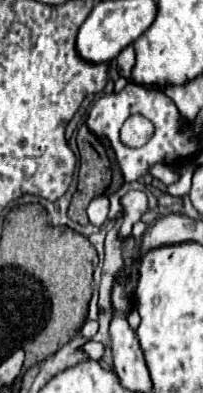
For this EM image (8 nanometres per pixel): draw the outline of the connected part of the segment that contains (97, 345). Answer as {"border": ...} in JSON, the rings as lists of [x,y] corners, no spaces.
{"border":[[[87,341],[85,345],[81,345],[79,347],[81,351],[85,351],[91,359],[95,359],[95,361],[99,361],[101,357],[103,357],[103,353],[105,353],[105,345],[101,343],[101,341]]]}

